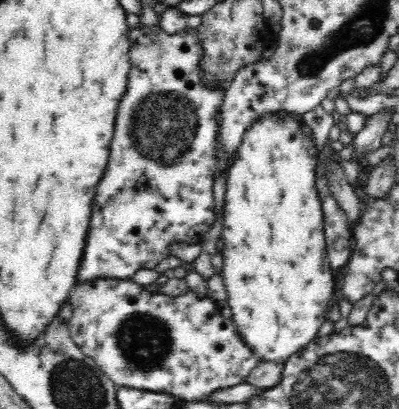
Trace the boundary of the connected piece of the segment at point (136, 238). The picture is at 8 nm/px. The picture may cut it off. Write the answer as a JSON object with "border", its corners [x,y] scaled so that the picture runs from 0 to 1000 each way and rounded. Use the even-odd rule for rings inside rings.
{"border":[[[348,61],[341,68],[326,68],[321,83],[323,95],[331,98],[328,125],[323,127],[331,147],[331,171],[323,181],[321,220],[313,225],[311,237],[303,240],[301,259],[296,262],[286,328],[276,350],[271,401],[253,443],[241,457],[241,482],[231,501],[223,565],[218,565],[213,579],[213,604],[208,604],[193,677],[188,677],[190,697],[213,697],[218,689],[243,687],[246,682],[328,685],[348,658],[383,658],[401,638],[409,638],[414,623],[424,619],[424,594],[429,589],[469,589],[476,597],[504,597],[514,570],[529,560],[541,531],[534,482],[534,384],[539,362],[546,359],[544,291],[561,222],[554,215],[509,210],[509,196],[504,196],[499,171],[494,171],[494,154],[499,154],[499,139],[504,139],[504,108],[494,103],[494,88],[484,83],[484,68],[469,66],[454,81],[424,86],[404,71],[404,64],[388,64],[378,73],[368,64]]]}

